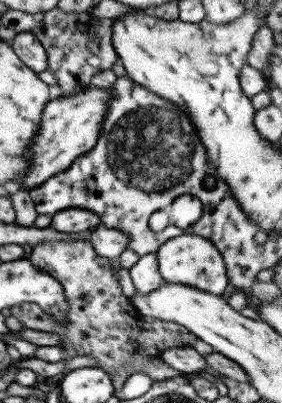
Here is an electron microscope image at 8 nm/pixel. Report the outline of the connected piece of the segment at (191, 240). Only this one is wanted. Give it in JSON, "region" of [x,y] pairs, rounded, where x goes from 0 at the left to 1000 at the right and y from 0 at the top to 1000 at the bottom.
{"region":[[[645,581],[589,596],[553,623],[564,675],[589,702],[652,702],[752,732],[787,732],[809,712],[805,667],[784,630],[741,593],[688,581]]]}

